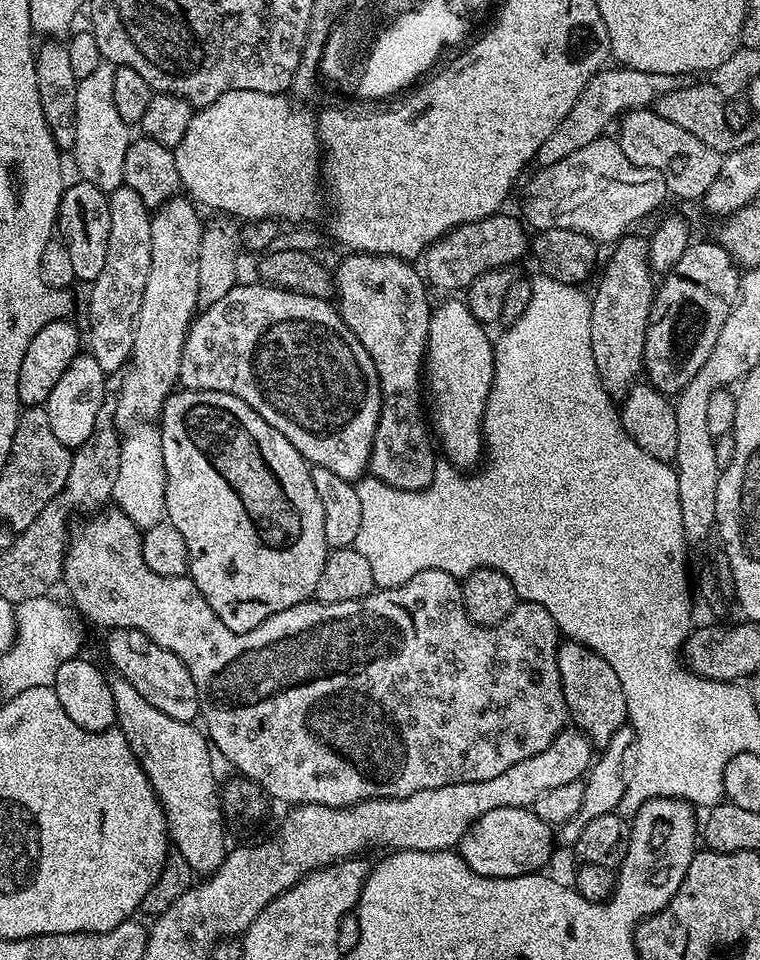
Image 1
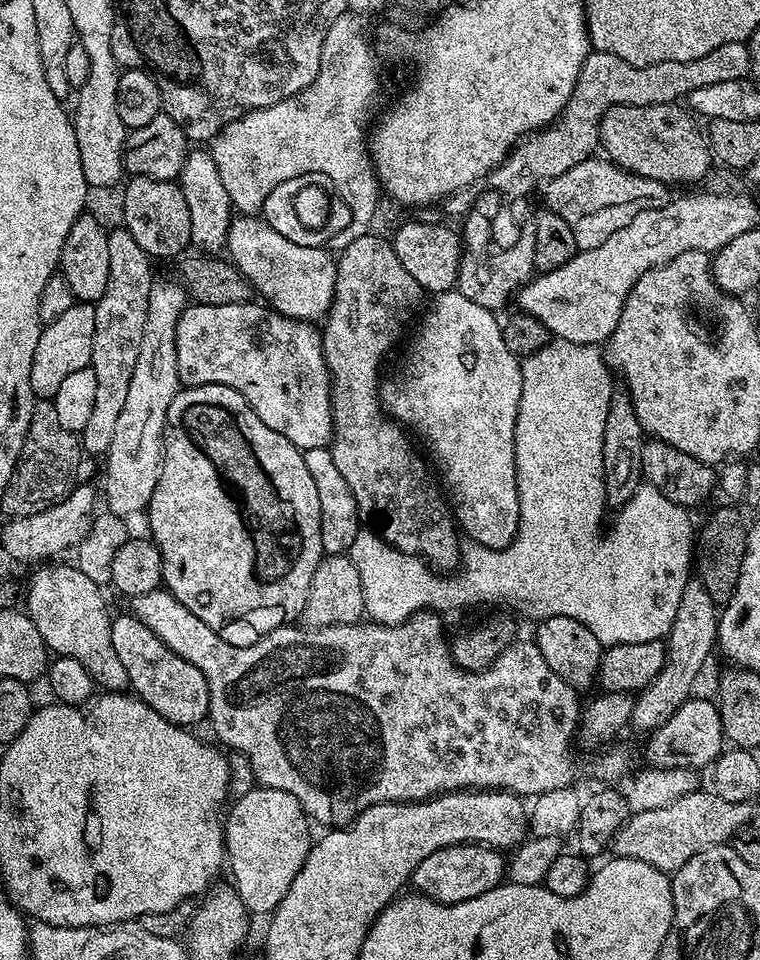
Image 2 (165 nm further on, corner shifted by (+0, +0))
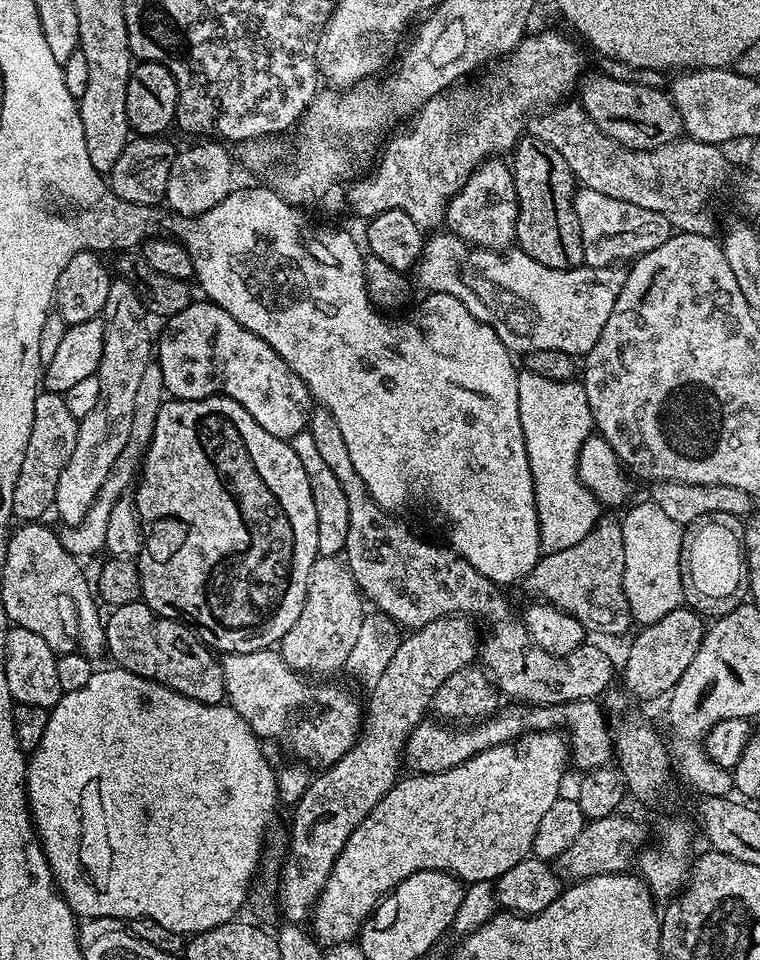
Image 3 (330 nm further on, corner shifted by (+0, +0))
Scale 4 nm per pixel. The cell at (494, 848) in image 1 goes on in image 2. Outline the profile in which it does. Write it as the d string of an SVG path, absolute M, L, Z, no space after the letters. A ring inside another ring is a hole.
M451 844L434 850L412 871L411 887L417 893L429 896L443 904L466 902L466 898L478 898L486 890L494 890L506 876L506 856L503 851L488 848L484 844Z

